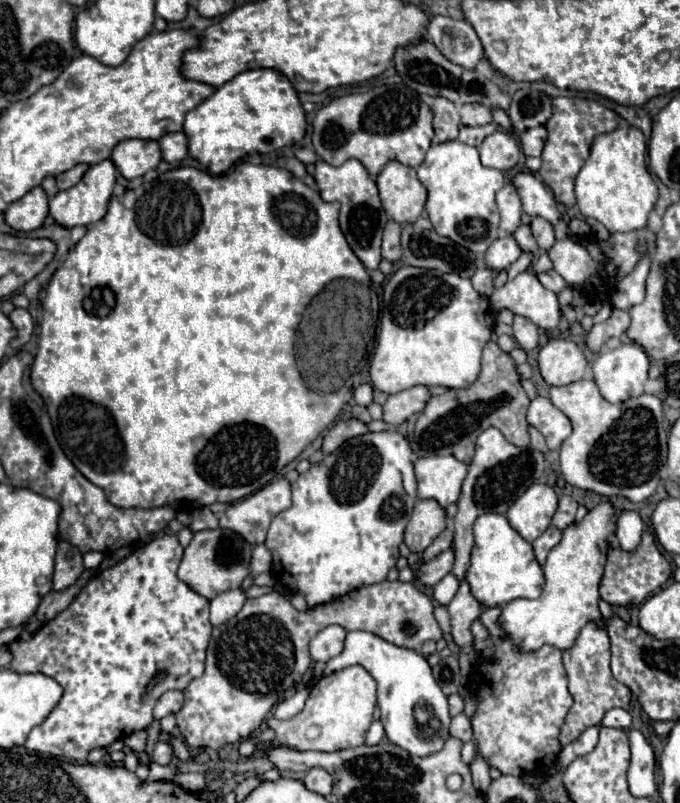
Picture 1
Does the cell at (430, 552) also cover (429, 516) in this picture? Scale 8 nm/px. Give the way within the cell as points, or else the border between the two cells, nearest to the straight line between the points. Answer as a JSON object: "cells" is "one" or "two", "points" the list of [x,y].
{"cells":"two","points":[[422,555],[425,548],[430,546],[441,532],[450,527]]}

